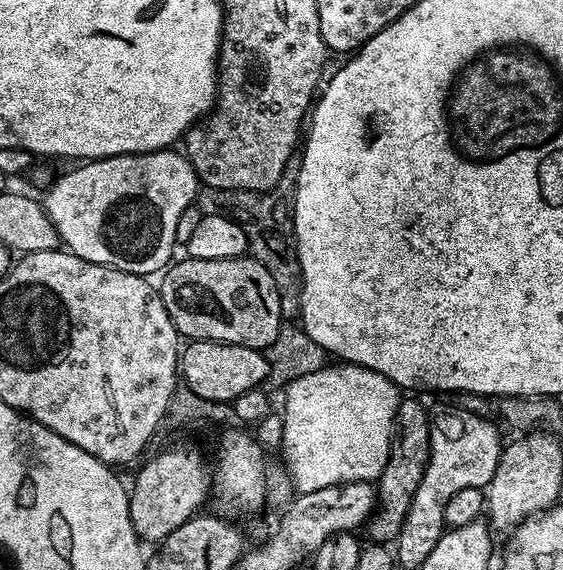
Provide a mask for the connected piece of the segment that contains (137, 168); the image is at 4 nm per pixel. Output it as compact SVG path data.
M180 151L132 152L78 163L50 186L43 203L46 214L61 235L61 244L68 251L87 262L106 264L109 268L149 278L152 272L160 273L170 263L169 255L177 244L179 214L196 201L198 189L197 171L188 156Z

